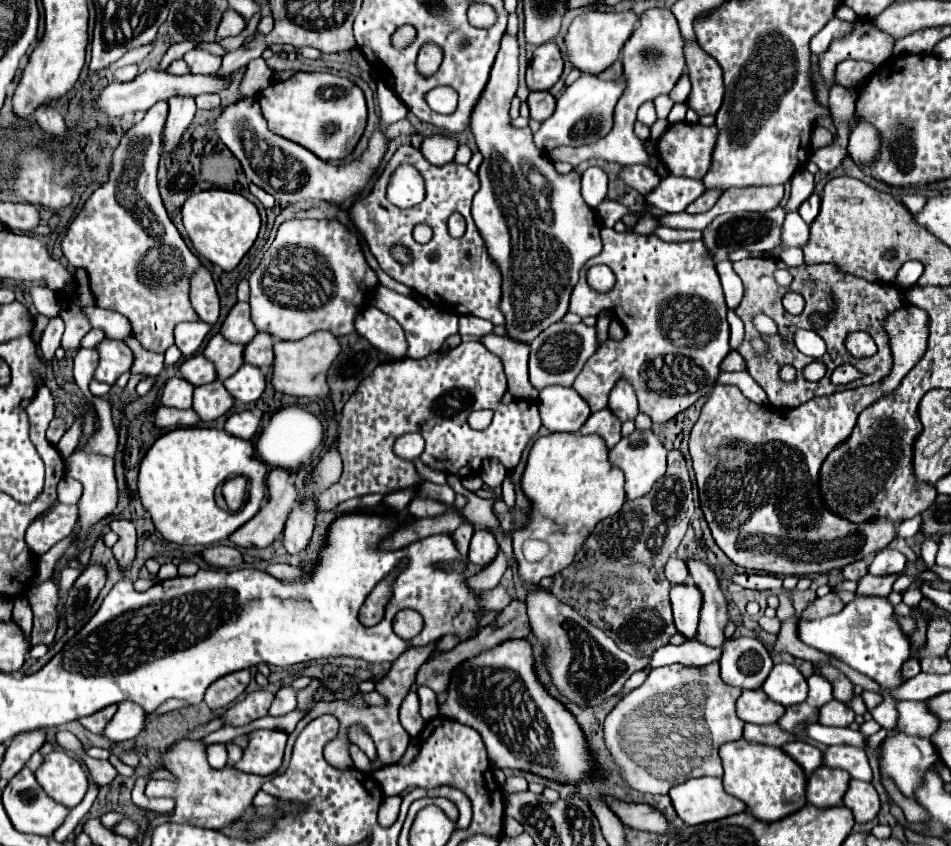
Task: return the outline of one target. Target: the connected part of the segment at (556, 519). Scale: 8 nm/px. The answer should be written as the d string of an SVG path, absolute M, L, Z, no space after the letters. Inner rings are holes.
M548 434L538 438L530 450L520 486L524 496L530 500L532 510L528 524L516 530L512 540L520 576L530 586L568 568L594 526L600 520L616 514L624 504L624 474L618 468L612 468L608 462L608 450L596 434ZM528 538L548 542L550 554L540 562L528 562L522 556L522 544Z

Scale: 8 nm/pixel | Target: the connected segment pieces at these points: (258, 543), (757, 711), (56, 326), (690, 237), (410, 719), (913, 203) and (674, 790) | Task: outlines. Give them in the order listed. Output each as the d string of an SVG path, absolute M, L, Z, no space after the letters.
M274 468L270 470L266 482L268 482L268 502L260 508L260 514L248 522L248 526L242 526L232 534L230 542L234 546L242 548L266 548L276 538L282 536L284 522L290 514L290 510L298 504L298 494L294 484L290 484L290 474L286 470Z
M744 690L736 702L738 718L752 724L774 724L784 710L784 706L768 700L762 690Z
M60 316L48 318L48 326L44 328L42 338L40 338L40 352L42 352L42 356L44 356L46 362L52 362L54 350L60 346L62 334L64 334L64 322L62 322L62 318Z
M660 226L654 234L658 238L662 238L662 240L666 240L666 242L694 241L702 238L702 232L700 230L684 230L668 228L668 226Z
M410 692L400 708L400 722L408 730L410 736L418 736L420 730L424 728L424 718L418 712L418 694Z
M906 194L906 196L900 198L900 202L904 202L904 208L908 208L908 210L912 210L912 214L916 214L926 204L926 196L922 196L922 194Z
M694 778L672 786L668 796L678 818L688 826L720 820L746 810L744 802L724 792L722 778Z

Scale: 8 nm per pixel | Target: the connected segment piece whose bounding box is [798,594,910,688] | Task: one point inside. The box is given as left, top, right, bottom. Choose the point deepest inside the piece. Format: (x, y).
(863, 635)

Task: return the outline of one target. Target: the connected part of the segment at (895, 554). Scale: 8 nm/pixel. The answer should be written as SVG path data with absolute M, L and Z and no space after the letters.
M884 548L880 550L872 562L870 562L870 568L868 572L874 574L874 576L882 576L882 574L900 574L906 566L906 556L898 550L892 550L892 548Z

